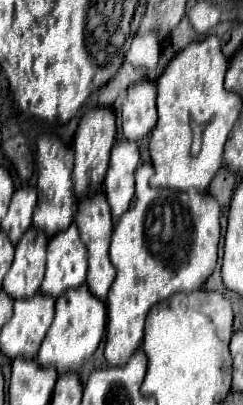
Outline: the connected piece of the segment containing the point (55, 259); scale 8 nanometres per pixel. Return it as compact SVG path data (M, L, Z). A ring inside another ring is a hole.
M72 223L66 231L54 235L48 241L48 263L40 293L56 299L64 291L84 285L86 271L88 271L86 247L80 239L76 225Z

